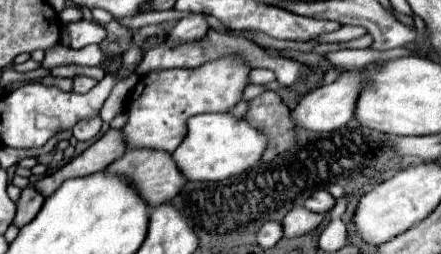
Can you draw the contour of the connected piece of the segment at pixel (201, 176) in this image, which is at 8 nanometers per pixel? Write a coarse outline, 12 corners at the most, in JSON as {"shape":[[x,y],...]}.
{"shape":[[204,113],[172,157],[190,181],[258,163],[268,135],[242,117]]}

